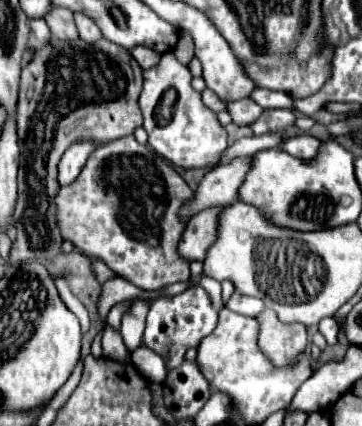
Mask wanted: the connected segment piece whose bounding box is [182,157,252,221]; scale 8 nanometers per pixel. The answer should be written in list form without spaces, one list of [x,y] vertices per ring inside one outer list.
[[[252,157],[246,159],[232,159],[230,163],[218,165],[208,171],[208,175],[202,179],[198,191],[194,193],[194,199],[190,199],[182,207],[182,217],[188,221],[198,211],[216,207],[222,203],[232,203],[238,199],[238,187],[242,185],[242,179],[250,171]]]

